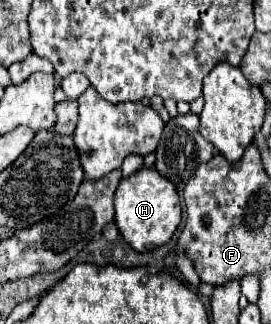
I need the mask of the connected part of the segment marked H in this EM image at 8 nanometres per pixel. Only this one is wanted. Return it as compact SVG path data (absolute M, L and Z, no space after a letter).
M141 167L131 177L121 179L115 191L115 225L135 251L149 251L165 245L181 223L181 201L175 185L155 169Z

